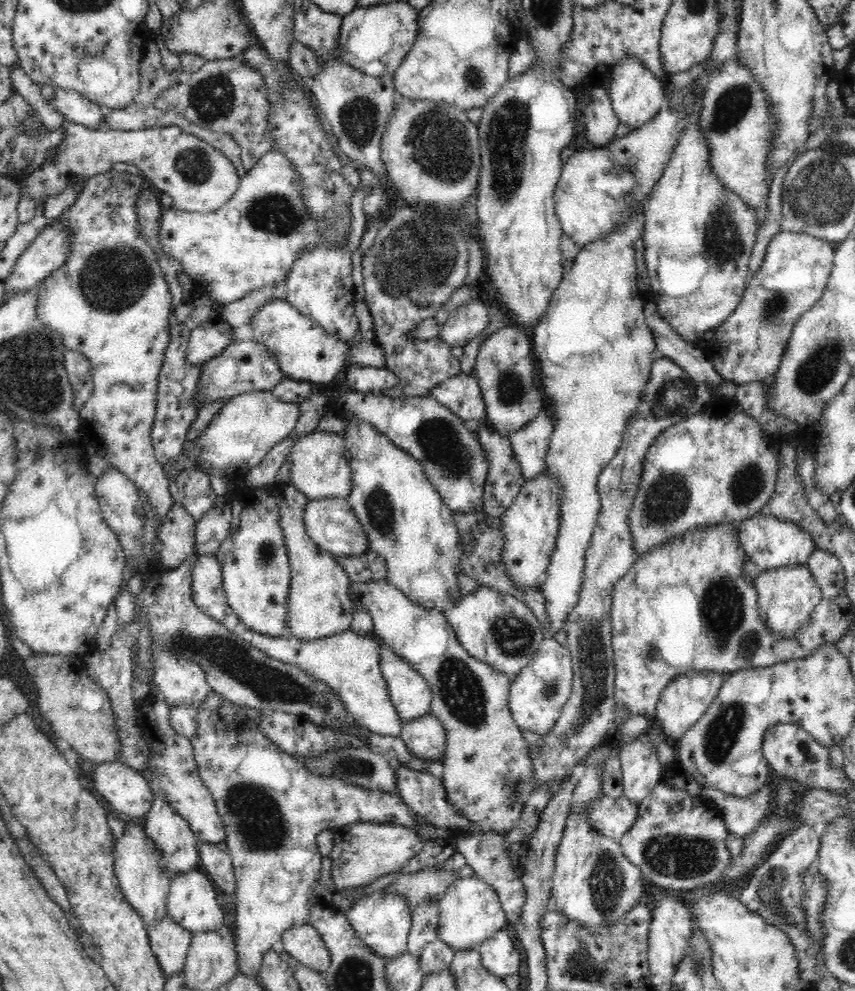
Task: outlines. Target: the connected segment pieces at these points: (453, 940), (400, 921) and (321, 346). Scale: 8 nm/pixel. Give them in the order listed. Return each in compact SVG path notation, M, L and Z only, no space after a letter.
M475 875L458 878L446 888L438 908L438 938L455 952L478 948L492 936L509 926L506 913L496 891Z
M386 891L383 900L378 900L378 892L370 894L368 898L361 898L348 910L346 919L352 925L360 943L378 956L383 956L386 961L396 959L396 956L407 952L408 936L412 930L412 910L408 907L406 899L395 892Z
M287 300L268 301L252 316L250 326L254 340L271 352L286 379L312 382L321 388L332 382L336 374L348 365L349 344L326 332L322 325L306 318Z

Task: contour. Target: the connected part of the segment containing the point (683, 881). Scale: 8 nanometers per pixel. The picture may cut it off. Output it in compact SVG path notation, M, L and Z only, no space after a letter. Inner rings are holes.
M659 782L642 802L632 828L618 840L621 854L642 871L643 878L672 890L712 887L731 861L725 842L729 830L712 800L692 796Z

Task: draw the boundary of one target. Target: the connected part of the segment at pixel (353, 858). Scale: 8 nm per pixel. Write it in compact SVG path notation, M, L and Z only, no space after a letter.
M353 822L346 826L332 829L334 833L334 846L330 852L332 859L331 876L335 888L339 890L355 888L371 884L376 878L405 870L411 858L420 854L426 844L422 835L414 827L386 822Z

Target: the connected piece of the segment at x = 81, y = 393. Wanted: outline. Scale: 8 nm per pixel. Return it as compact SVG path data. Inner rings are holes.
M67 350L64 368L72 386L74 410L80 410L93 390L91 362L75 350Z

